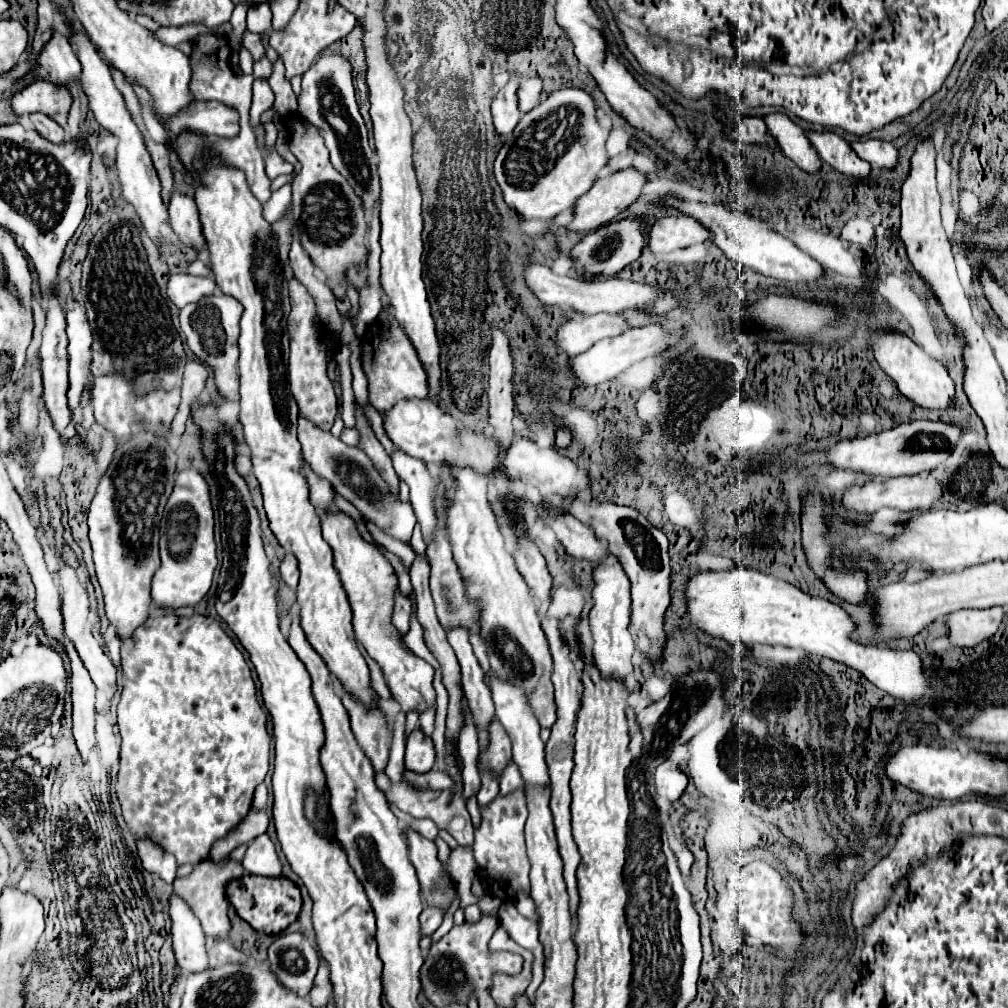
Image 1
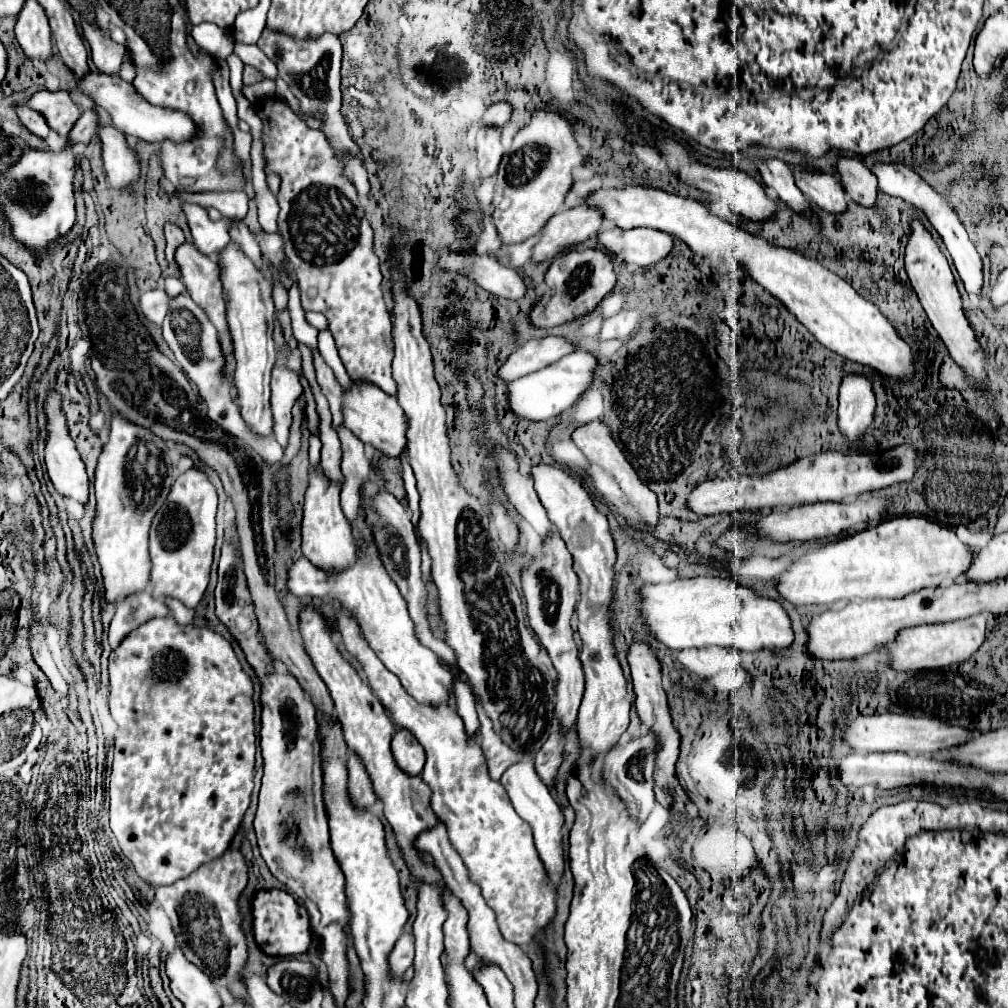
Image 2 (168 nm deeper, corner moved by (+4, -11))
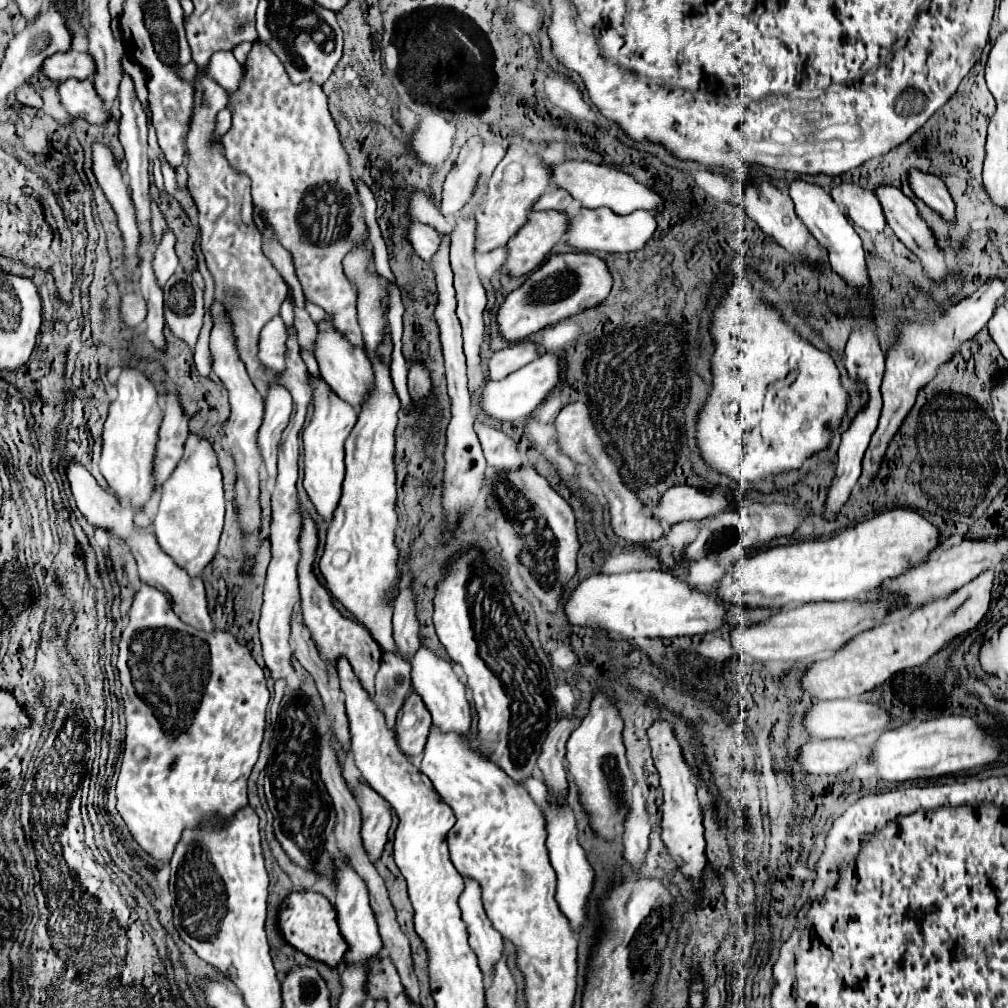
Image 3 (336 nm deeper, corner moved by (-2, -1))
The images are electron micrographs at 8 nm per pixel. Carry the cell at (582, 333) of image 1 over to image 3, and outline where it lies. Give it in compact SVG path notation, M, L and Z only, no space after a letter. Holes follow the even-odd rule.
M519 341L513 343L501 351L495 351L491 355L491 359L487 361L487 377L489 381L499 381L503 377L507 377L509 373L513 373L513 369L521 369L523 365L527 365L529 361L537 359L537 347L529 341Z

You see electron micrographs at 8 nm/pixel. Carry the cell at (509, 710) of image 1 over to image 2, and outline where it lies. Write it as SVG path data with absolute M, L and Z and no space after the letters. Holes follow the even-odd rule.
M519 761L513 763L501 777L503 787L509 793L509 799L513 803L513 809L519 813L521 819L525 819L533 827L533 837L535 837L535 847L539 851L539 857L547 869L547 873L555 879L561 877L563 873L563 845L561 845L561 827L563 827L563 815L557 805L557 801L551 797L547 785L539 779L533 761Z

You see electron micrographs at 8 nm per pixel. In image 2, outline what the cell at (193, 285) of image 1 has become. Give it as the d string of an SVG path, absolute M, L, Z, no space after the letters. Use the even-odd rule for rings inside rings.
M153 289L153 291L145 291L141 295L139 313L155 325L163 323L165 315L167 315L167 307L171 307L171 295L165 289Z

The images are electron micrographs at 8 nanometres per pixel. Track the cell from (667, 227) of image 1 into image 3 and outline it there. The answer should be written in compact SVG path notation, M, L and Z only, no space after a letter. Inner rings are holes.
M581 207L575 215L569 217L565 241L567 241L567 245L571 245L579 251L587 251L587 253L597 253L597 251L629 253L629 251L641 249L649 241L649 237L653 235L655 229L657 229L657 223L655 223L653 213L643 211L643 209L637 209L637 211L629 213L627 217L619 217L617 213L613 213L609 209L585 209L585 207Z

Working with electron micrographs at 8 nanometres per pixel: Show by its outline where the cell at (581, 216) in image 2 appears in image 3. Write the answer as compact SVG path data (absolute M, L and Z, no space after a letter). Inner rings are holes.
M531 213L523 229L517 231L517 237L505 245L505 273L509 277L521 277L537 269L549 255L551 247L565 235L567 219L567 213Z

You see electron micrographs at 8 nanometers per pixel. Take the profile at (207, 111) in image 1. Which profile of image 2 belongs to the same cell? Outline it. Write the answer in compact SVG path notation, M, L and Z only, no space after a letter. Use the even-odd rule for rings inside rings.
M89 73L87 79L83 79L83 83L79 83L79 89L85 95L91 95L91 99L95 99L95 105L103 107L109 115L113 125L123 131L129 137L135 137L139 141L149 141L149 143L161 143L171 139L173 143L181 143L181 141L191 141L193 137L199 135L199 125L181 111L173 111L173 109L163 109L163 107L155 107L151 103L147 103L131 83L123 81L121 77L115 75L105 75L105 73Z

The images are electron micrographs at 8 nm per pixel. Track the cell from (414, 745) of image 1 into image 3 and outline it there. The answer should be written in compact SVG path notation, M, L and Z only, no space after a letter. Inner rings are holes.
M411 693L397 715L397 743L413 761L421 759L431 729L431 717L417 693Z

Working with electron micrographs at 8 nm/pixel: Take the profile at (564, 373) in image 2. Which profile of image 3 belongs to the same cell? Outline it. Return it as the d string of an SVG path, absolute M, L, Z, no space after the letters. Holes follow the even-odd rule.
M541 355L537 357L537 361L531 361L523 369L513 371L509 377L485 383L479 405L487 417L493 417L497 421L521 421L535 411L535 407L547 397L547 393L551 393L551 389L559 381L559 371L561 371L559 355Z

